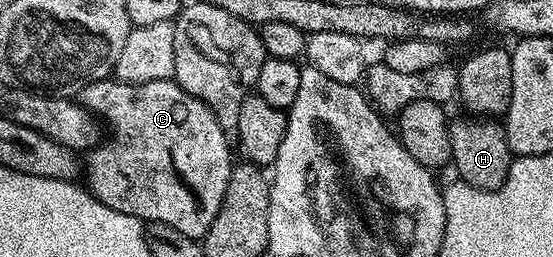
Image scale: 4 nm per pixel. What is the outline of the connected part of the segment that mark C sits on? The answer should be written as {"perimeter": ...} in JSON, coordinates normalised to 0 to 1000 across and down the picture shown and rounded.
{"perimeter":[[[204,300],[183,304],[159,327],[137,381],[172,459],[190,486],[193,475],[206,518],[154,603],[154,735],[174,778],[195,794],[195,809],[210,809],[210,825],[255,848],[264,872],[288,864],[309,879],[318,903],[333,903],[333,918],[353,934],[371,926],[383,856],[391,856],[391,825],[398,825],[420,658],[416,553],[409,541],[414,533],[410,510],[398,498],[387,440],[306,304],[260,327],[215,319]]]}

